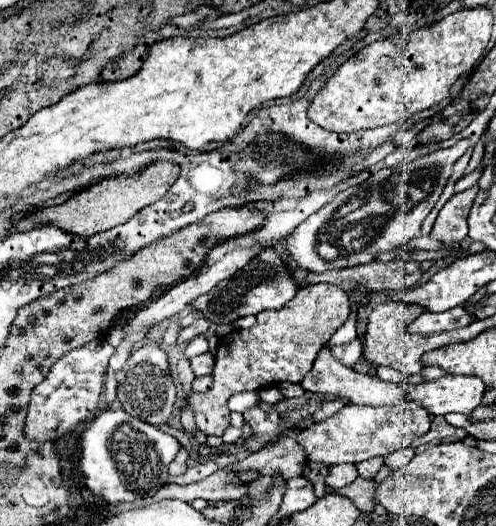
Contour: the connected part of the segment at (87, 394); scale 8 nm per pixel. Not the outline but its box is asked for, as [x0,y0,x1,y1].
[24,340,116,444]

